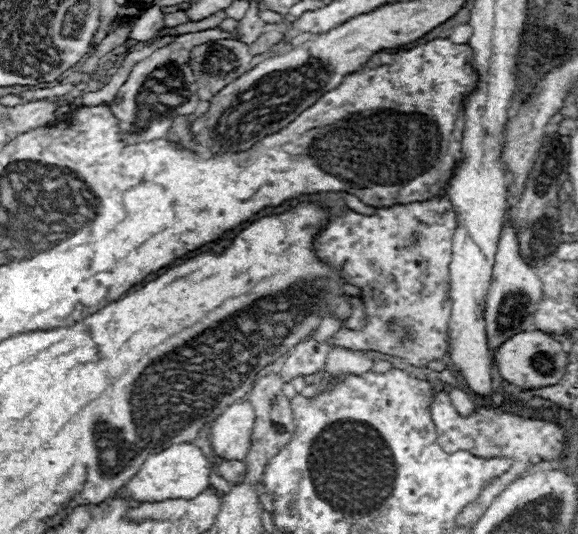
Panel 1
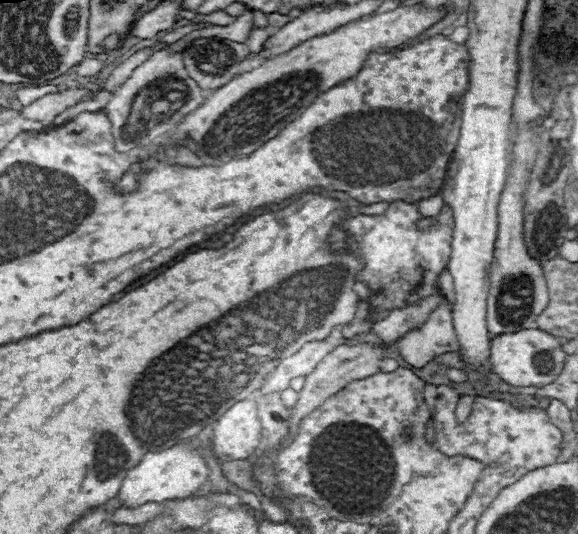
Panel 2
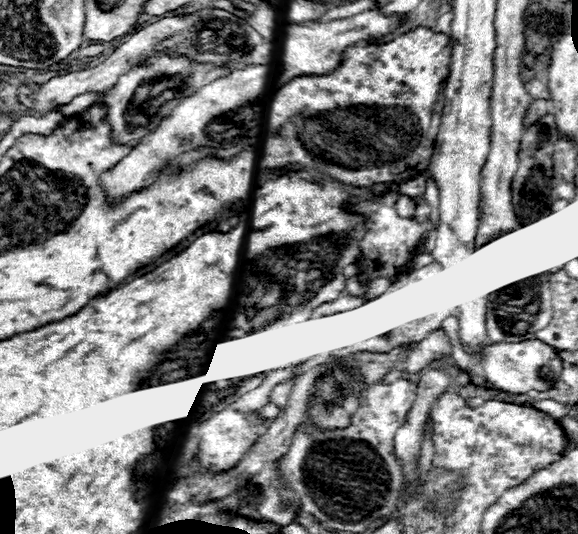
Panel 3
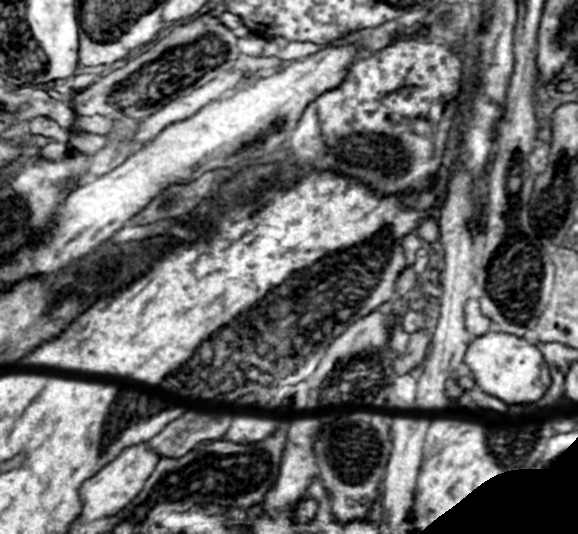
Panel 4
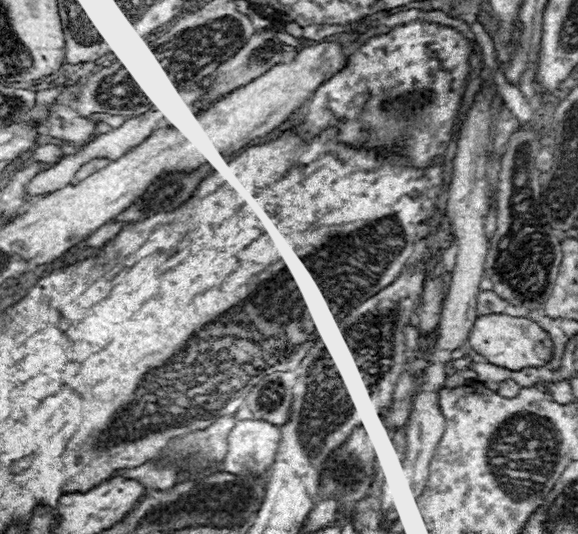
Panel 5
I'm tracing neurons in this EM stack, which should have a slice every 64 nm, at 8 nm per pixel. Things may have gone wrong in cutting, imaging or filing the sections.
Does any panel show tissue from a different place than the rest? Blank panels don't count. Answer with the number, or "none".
none

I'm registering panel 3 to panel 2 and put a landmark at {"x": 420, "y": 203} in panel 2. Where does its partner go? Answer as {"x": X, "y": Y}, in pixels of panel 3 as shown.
{"x": 407, "y": 187}

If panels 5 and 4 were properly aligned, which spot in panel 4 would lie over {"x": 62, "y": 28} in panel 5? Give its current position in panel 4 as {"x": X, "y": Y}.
{"x": 74, "y": 27}

